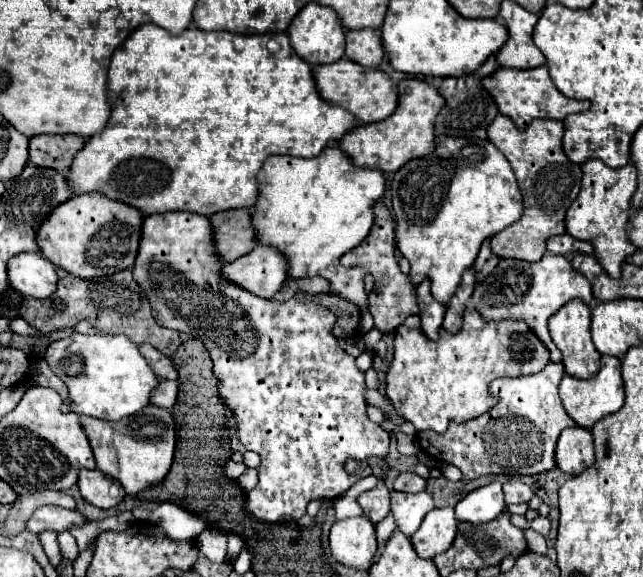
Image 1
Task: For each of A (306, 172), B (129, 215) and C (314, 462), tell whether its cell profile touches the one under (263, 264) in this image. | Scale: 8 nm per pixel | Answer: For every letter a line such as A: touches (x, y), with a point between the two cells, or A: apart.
A: touches (282, 252)
B: apart
C: touches (242, 286)

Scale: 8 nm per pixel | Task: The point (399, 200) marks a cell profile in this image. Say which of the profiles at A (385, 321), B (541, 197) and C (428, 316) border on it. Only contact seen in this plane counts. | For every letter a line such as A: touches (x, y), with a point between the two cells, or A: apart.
A: touches (394, 232)
B: touches (517, 183)
C: touches (431, 292)

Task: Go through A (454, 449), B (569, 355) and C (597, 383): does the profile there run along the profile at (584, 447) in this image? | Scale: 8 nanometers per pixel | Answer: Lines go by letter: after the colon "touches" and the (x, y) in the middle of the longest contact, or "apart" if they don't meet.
A: touches (556, 443)
B: apart
C: touches (583, 426)

